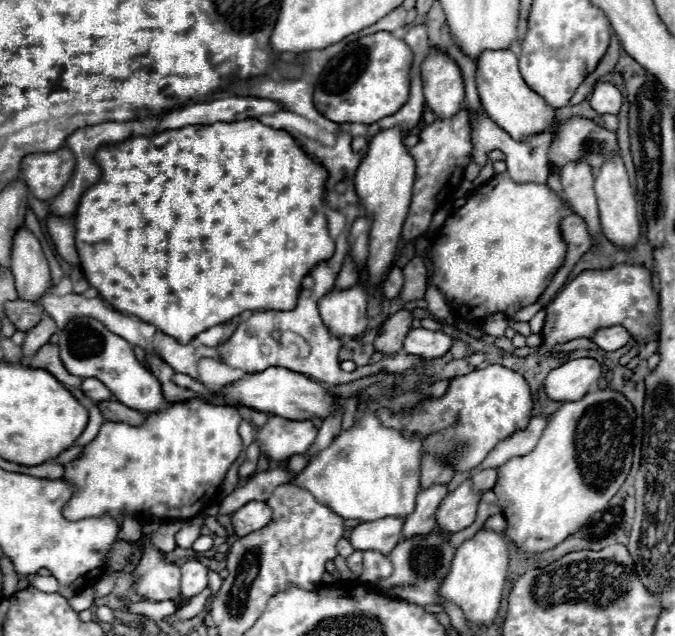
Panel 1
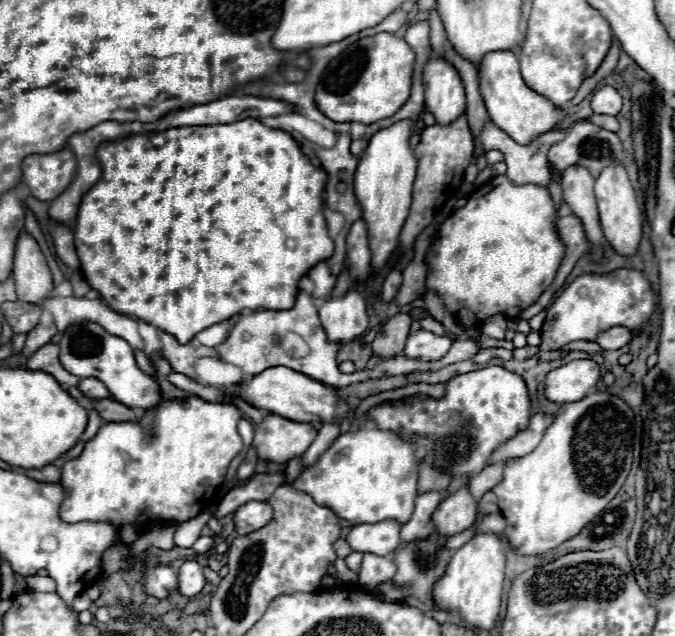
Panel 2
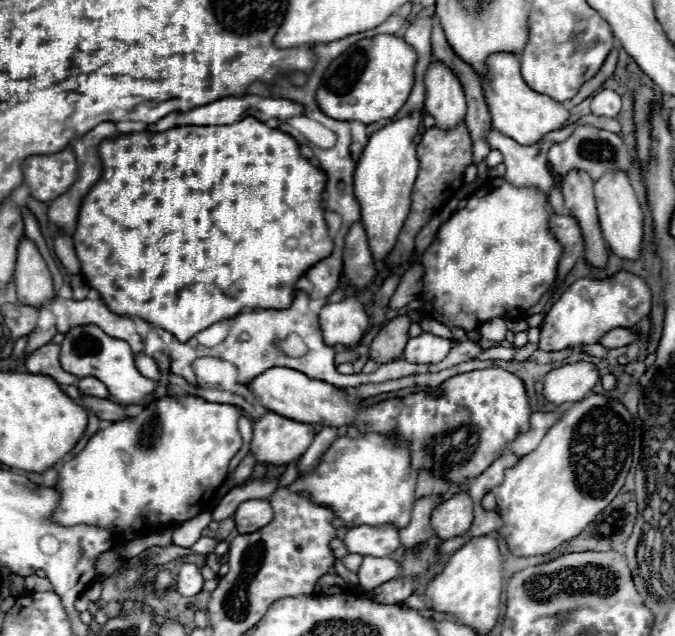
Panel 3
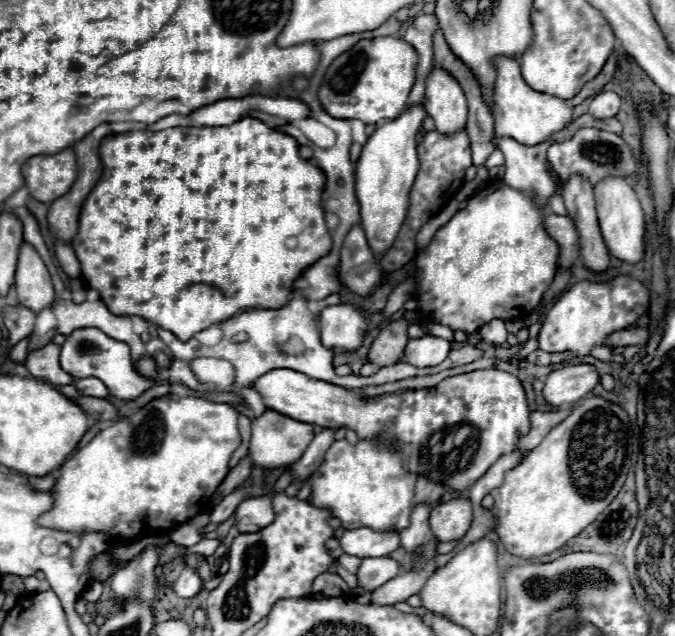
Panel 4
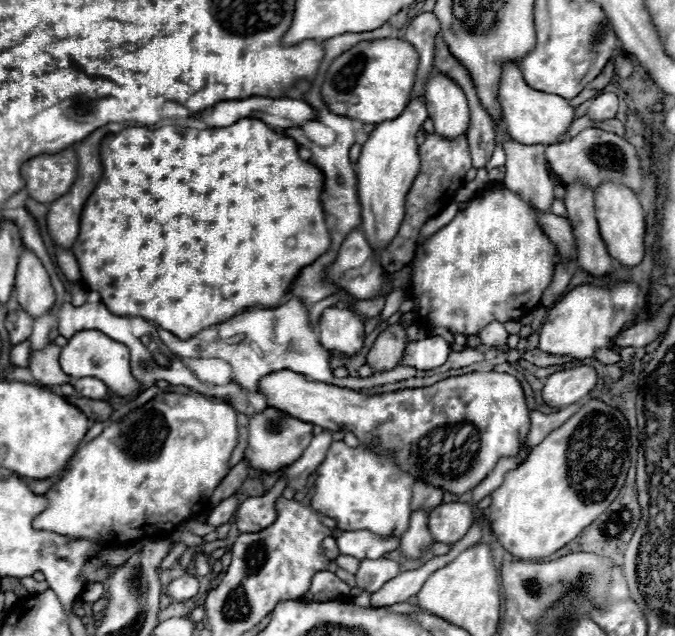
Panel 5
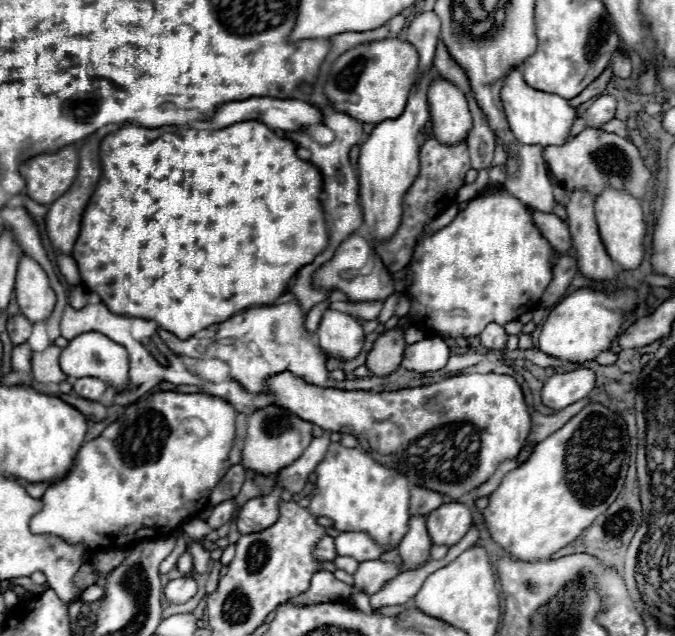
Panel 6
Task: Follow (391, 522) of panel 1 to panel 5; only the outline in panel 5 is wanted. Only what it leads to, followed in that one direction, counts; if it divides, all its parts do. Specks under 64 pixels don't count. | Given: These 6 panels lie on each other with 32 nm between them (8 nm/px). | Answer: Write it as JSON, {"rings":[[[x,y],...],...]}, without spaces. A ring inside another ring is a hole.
{"rings":[[[352,530],[352,532],[342,532],[338,538],[338,548],[342,554],[354,556],[358,560],[364,558],[380,558],[400,546],[400,540],[394,536],[378,536],[372,534],[370,530]]]}

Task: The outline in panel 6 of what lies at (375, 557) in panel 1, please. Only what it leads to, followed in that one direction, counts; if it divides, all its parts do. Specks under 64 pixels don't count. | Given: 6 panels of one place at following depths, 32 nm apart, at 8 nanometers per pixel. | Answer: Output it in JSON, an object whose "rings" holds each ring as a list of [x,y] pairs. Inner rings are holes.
{"rings":[[[364,560],[358,566],[358,572],[354,574],[354,588],[374,594],[378,592],[388,580],[400,574],[398,564],[394,562],[384,562],[384,560]]]}

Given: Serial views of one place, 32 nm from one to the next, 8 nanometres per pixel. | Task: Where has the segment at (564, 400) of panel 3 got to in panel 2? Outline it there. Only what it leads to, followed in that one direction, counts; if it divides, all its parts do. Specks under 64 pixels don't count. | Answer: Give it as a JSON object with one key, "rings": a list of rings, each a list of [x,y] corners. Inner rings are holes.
{"rings":[[[572,360],[556,370],[552,370],[544,384],[544,394],[548,400],[566,404],[582,400],[600,380],[600,366],[594,360]]]}

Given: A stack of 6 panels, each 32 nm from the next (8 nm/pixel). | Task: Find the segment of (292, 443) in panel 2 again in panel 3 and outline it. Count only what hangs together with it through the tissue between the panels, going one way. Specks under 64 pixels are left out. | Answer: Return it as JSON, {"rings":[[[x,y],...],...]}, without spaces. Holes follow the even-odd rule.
{"rings":[[[268,412],[254,422],[254,442],[250,448],[258,462],[280,466],[298,460],[314,440],[314,434],[316,430],[312,424],[302,424]]]}

